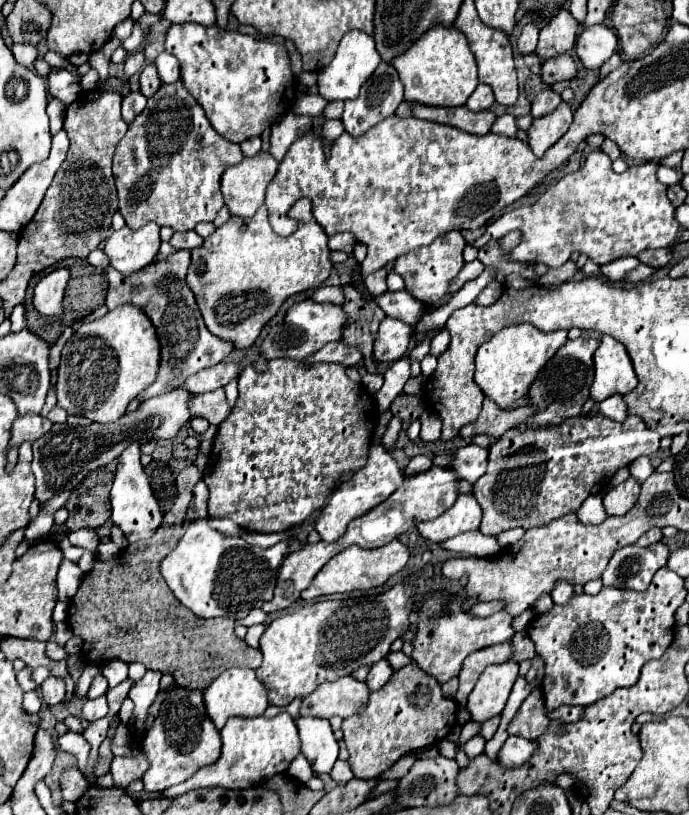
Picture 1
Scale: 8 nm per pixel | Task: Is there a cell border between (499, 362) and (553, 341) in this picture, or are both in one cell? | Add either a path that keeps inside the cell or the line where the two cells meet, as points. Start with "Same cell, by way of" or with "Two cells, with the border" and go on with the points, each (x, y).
Same cell, by way of (523, 348)

